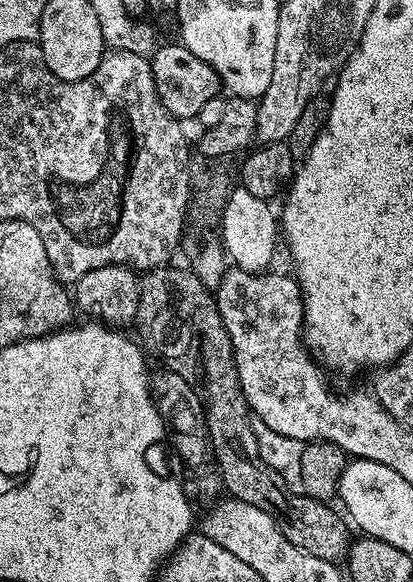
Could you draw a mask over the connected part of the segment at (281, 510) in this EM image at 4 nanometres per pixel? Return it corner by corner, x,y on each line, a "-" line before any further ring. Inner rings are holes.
160,267
142,274
139,310
135,316
138,336
148,350
151,348
163,360
160,362
166,368
181,375
181,379
193,387
197,399
202,401
203,416
207,418
205,437
211,440
222,488
226,492
228,489
234,500
265,511
265,515
277,523
281,535
309,555
334,562
346,558
353,540
352,534
347,534
348,522
342,516
339,518
330,504
288,489
285,479
259,460
257,435
253,435
251,422
253,414
241,391
229,331
225,331
212,290
204,286
190,268
171,268

